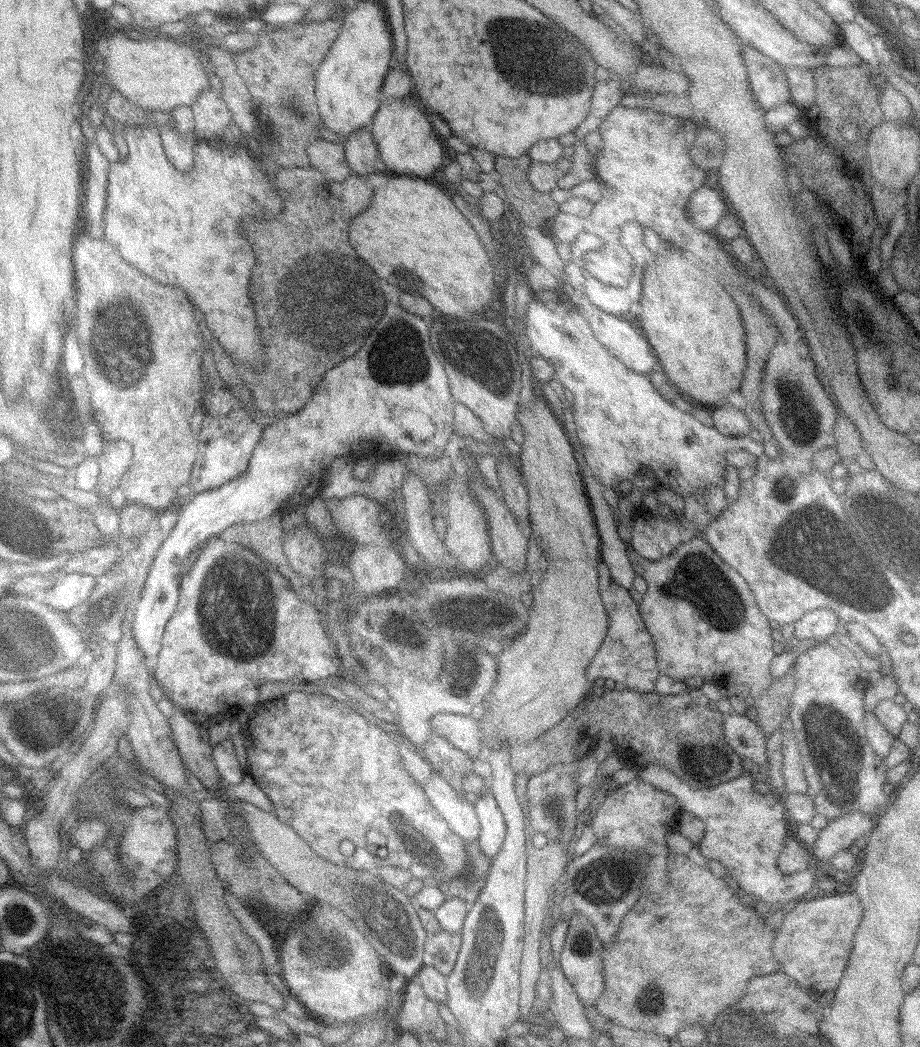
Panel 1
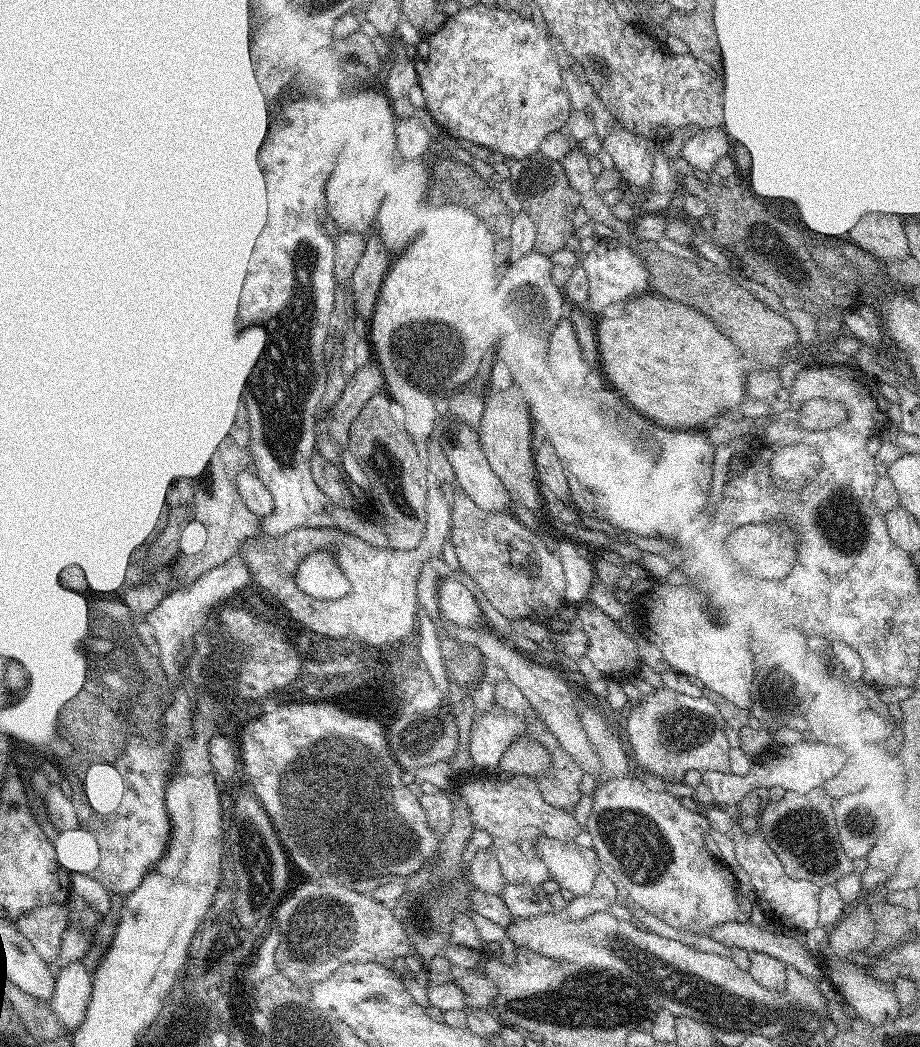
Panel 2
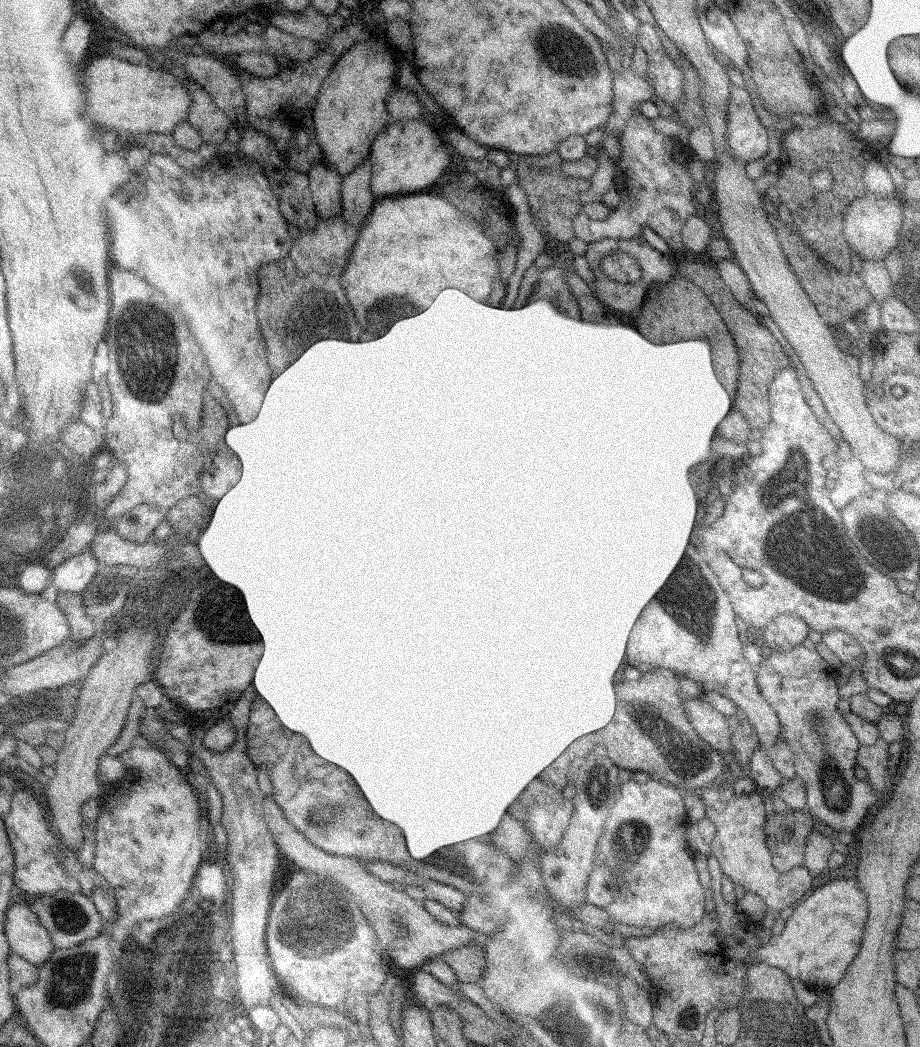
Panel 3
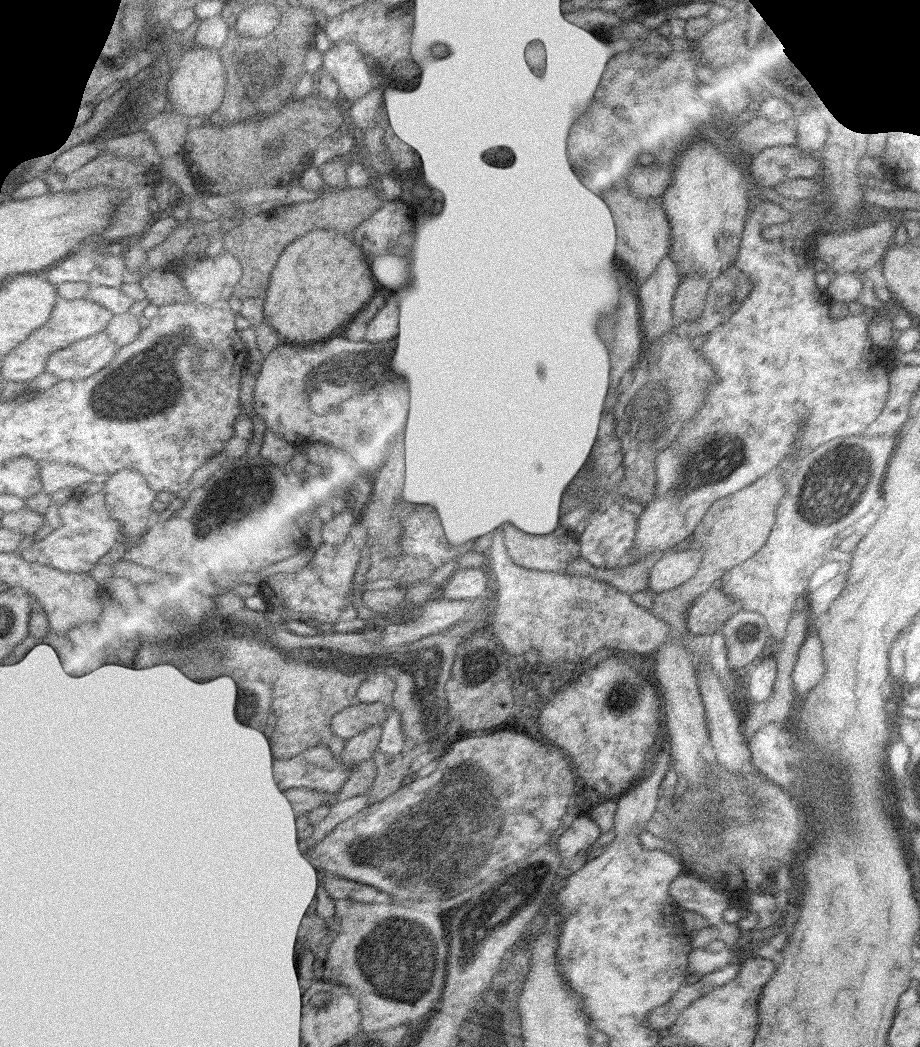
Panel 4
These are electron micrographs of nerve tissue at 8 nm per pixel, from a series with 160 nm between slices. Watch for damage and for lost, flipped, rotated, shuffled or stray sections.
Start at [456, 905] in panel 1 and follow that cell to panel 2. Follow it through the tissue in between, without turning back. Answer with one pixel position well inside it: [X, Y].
[527, 902]

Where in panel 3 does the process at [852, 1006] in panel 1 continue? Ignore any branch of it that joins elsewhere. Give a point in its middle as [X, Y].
[866, 1030]

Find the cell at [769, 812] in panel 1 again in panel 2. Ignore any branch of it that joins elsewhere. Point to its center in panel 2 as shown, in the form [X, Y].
[795, 906]

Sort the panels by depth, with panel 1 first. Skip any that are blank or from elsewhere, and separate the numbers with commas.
1, 3, 4, 2

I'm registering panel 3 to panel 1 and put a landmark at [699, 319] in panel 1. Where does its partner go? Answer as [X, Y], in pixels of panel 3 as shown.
[696, 329]

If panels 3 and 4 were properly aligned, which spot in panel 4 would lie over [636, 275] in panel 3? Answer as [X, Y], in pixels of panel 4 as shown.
[388, 240]

